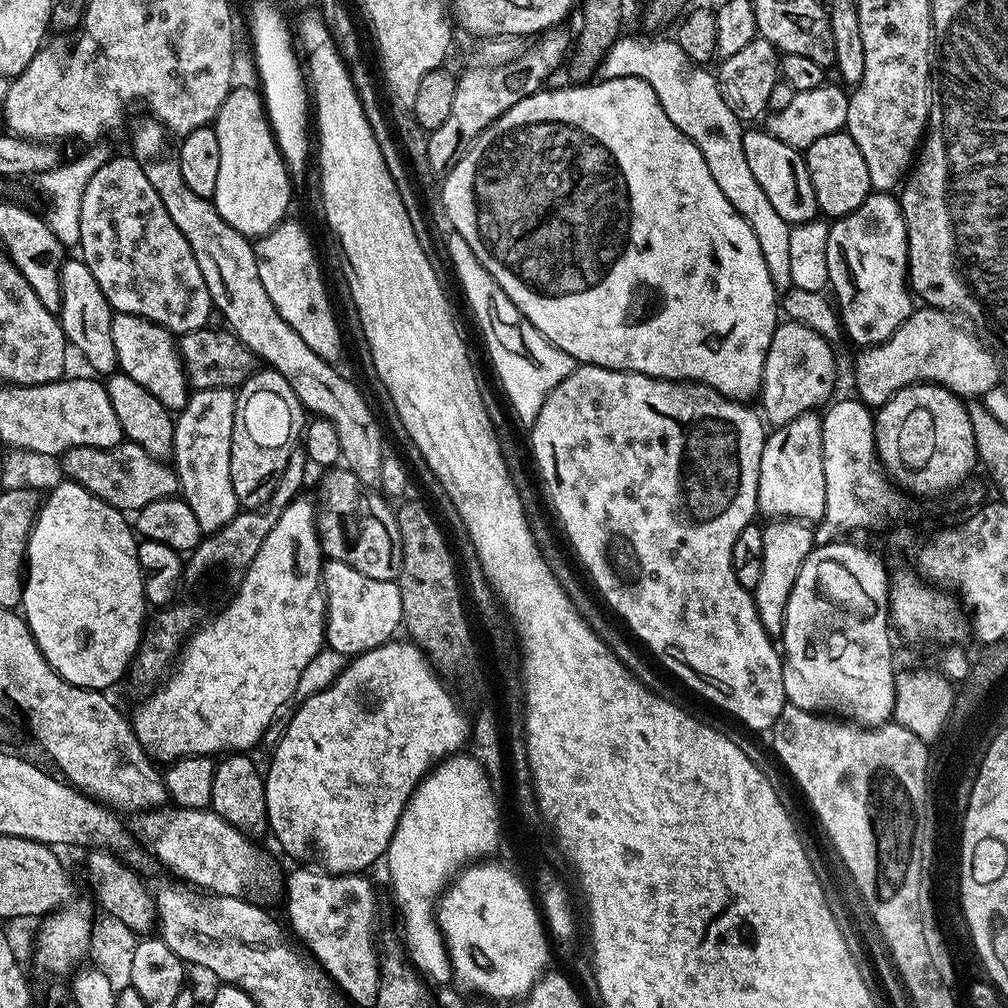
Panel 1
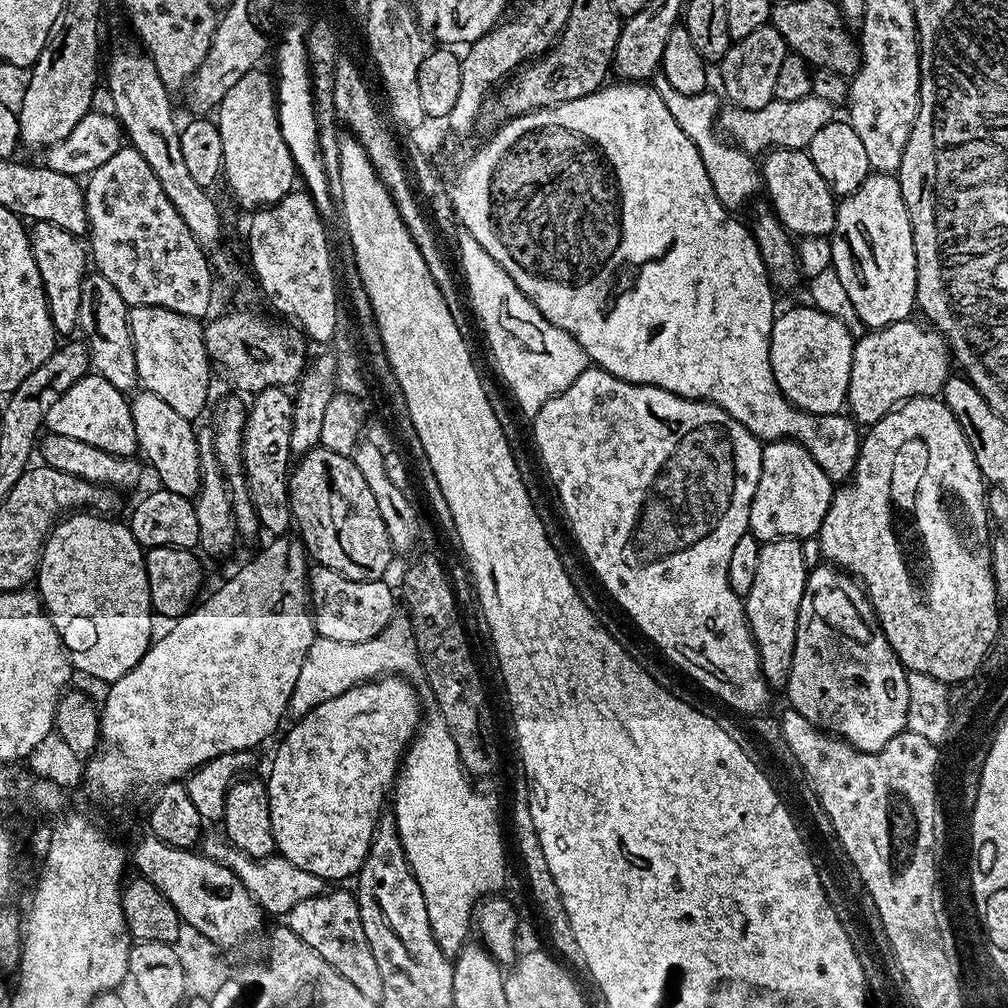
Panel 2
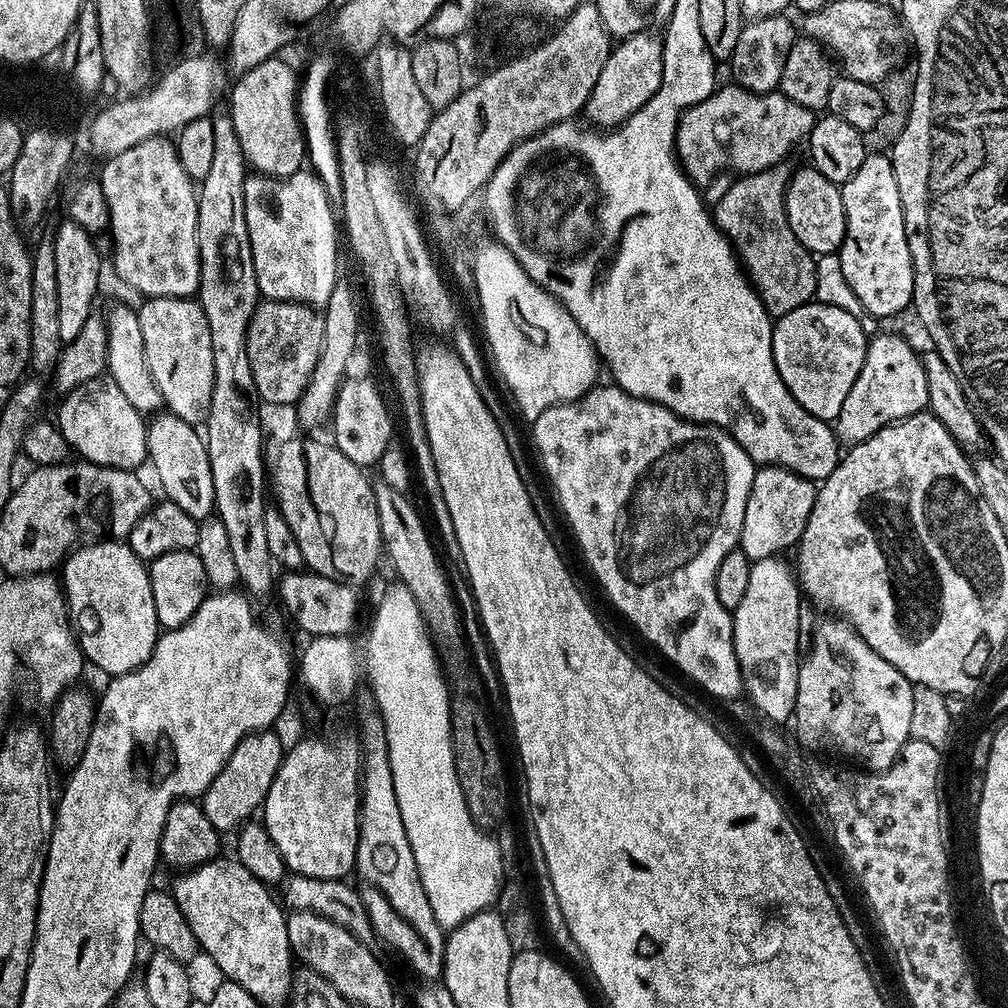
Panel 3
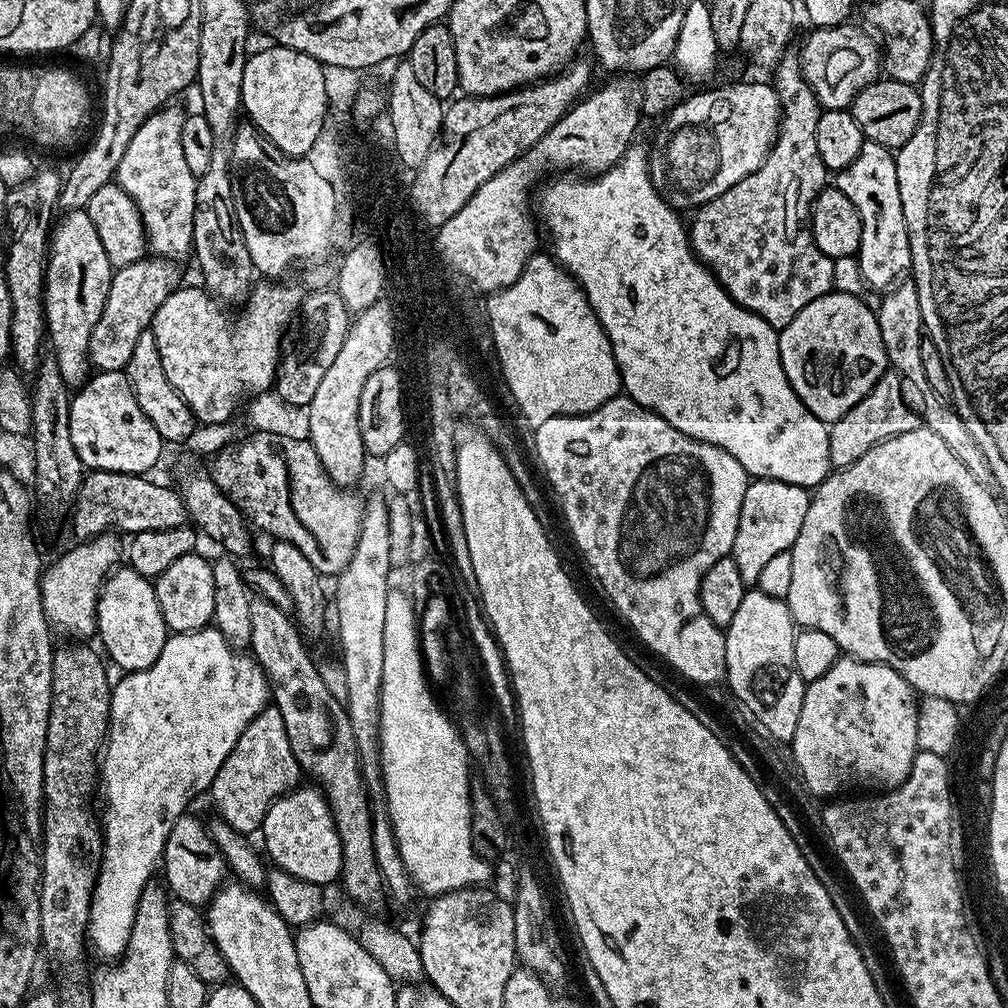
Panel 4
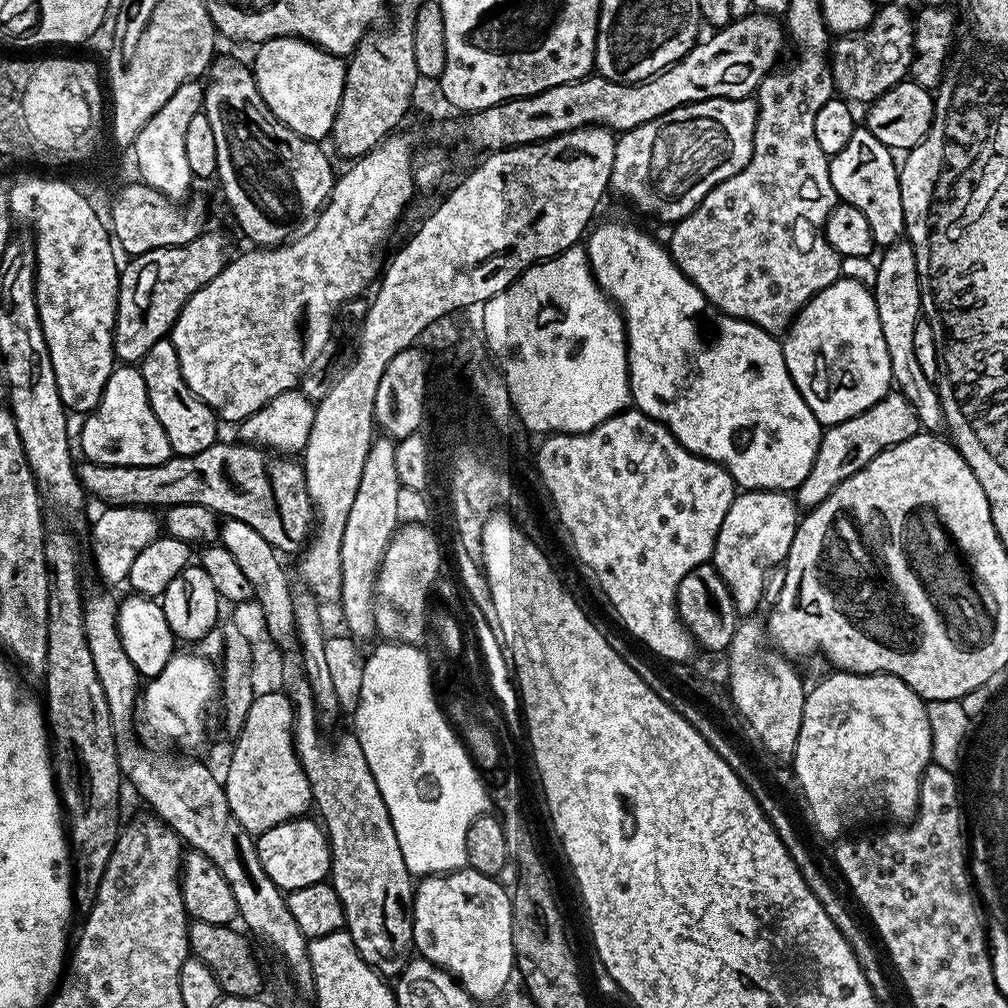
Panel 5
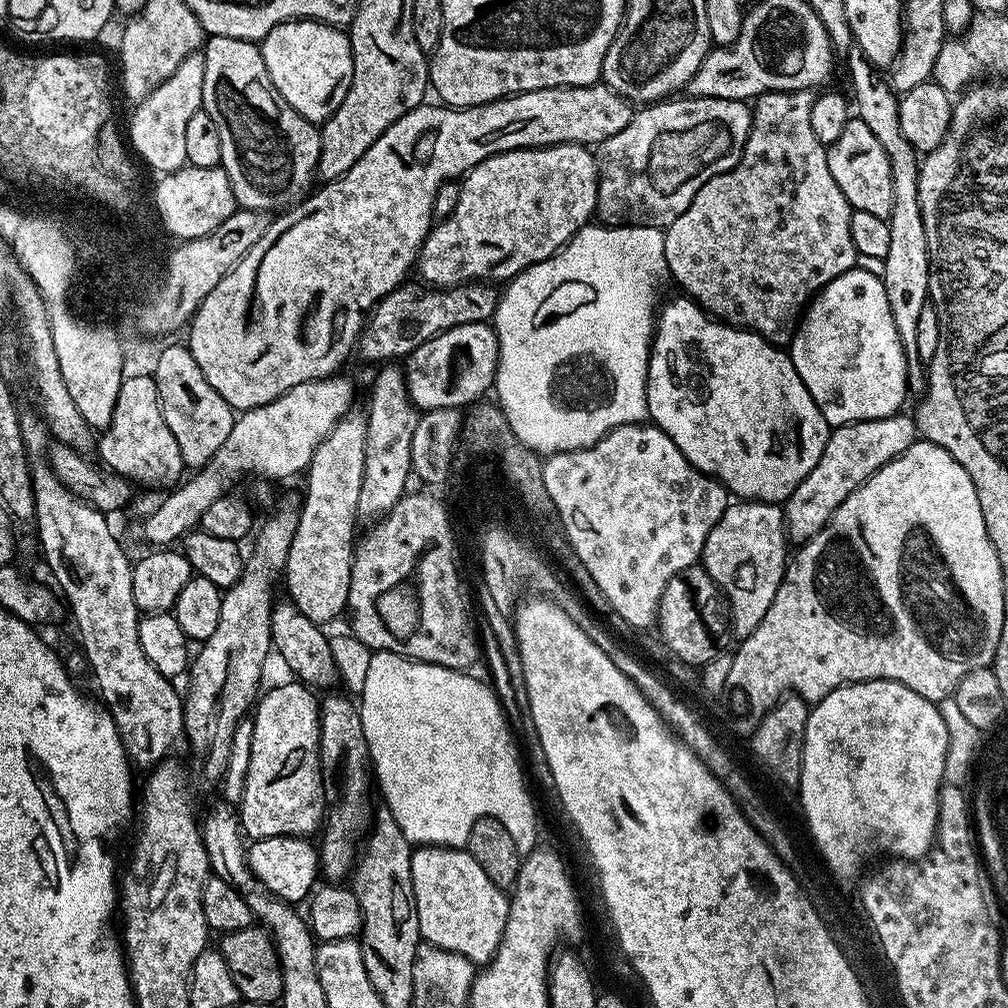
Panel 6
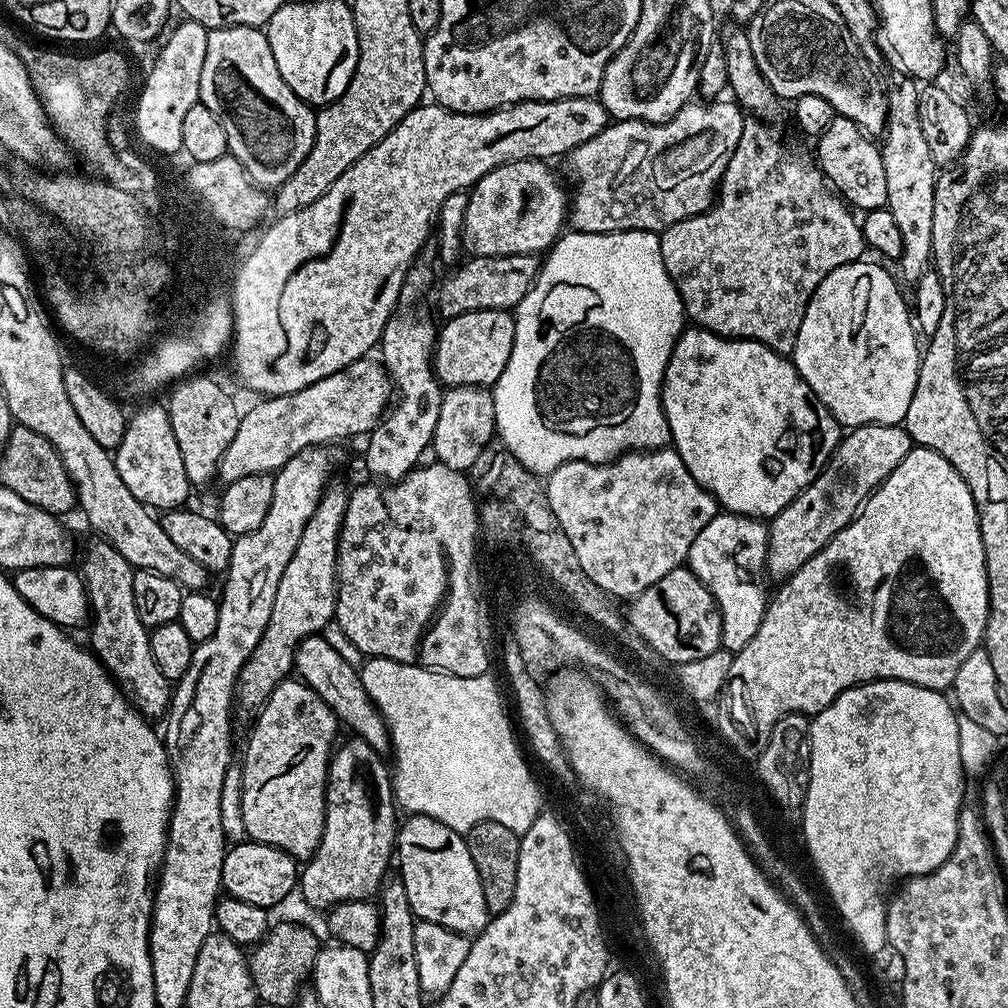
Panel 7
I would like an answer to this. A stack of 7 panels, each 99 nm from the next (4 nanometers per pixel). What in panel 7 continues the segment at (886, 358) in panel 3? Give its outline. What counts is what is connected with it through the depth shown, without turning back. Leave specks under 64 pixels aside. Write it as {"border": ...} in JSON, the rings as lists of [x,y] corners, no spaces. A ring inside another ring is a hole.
{"border":[[[864,424],[841,435],[828,464],[786,506],[777,516],[771,517],[768,524],[768,570],[767,575],[783,582],[795,574],[818,550],[822,550],[856,517],[861,504],[871,496],[872,491],[883,482],[906,458],[913,447],[910,434],[899,424]]]}

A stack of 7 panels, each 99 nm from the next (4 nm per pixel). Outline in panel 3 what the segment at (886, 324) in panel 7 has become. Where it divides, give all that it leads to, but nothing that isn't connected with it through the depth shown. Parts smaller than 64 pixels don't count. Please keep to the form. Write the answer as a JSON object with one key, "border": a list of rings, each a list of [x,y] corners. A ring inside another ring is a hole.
{"border":[[[809,302],[798,306],[773,323],[772,353],[778,366],[778,374],[782,374],[782,382],[786,382],[795,400],[819,420],[832,422],[835,421],[838,410],[842,410],[842,402],[846,402],[846,394],[850,394],[850,386],[854,386],[858,370],[862,370],[870,336],[869,333],[864,333],[864,328],[854,313],[847,312],[836,304],[816,303]]]}

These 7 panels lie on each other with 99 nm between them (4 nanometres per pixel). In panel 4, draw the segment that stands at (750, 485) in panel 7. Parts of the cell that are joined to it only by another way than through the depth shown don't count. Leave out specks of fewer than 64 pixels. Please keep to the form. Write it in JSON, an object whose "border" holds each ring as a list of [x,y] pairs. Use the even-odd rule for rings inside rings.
{"border":[[[633,146],[613,168],[609,168],[606,172],[593,175],[591,178],[584,174],[561,176],[564,176],[561,180],[549,182],[548,197],[545,198],[544,205],[540,208],[541,217],[539,216],[539,219],[542,221],[543,231],[545,228],[549,238],[552,239],[553,253],[551,252],[551,255],[556,263],[565,272],[571,274],[579,284],[610,342],[616,365],[620,371],[623,391],[632,399],[637,400],[643,408],[649,408],[651,412],[658,413],[666,422],[670,422],[670,426],[674,426],[682,434],[707,444],[717,444],[722,450],[726,450],[726,454],[738,458],[738,466],[742,466],[742,470],[746,470],[749,477],[758,480],[790,482],[794,486],[815,490],[826,479],[829,472],[833,471],[830,462],[829,425],[819,420],[801,402],[796,391],[790,386],[786,378],[786,370],[782,370],[780,337],[777,329],[772,328],[762,318],[758,318],[758,314],[734,302],[728,291],[717,282],[711,270],[696,259],[692,245],[688,243],[688,228],[685,221],[684,224],[680,221],[681,213],[661,198],[659,187],[652,182],[649,153],[644,153],[639,146]]]}

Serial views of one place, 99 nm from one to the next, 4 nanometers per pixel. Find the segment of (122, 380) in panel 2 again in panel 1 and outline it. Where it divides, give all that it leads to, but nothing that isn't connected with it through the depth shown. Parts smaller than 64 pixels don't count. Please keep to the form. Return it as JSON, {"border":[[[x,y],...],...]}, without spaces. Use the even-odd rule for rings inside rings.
{"border":[[[65,259],[60,267],[60,310],[58,319],[64,339],[80,347],[84,360],[96,372],[112,374],[117,371],[116,351],[112,337],[113,310],[106,294],[102,292],[98,282],[94,282],[94,274],[85,266],[83,259]]]}

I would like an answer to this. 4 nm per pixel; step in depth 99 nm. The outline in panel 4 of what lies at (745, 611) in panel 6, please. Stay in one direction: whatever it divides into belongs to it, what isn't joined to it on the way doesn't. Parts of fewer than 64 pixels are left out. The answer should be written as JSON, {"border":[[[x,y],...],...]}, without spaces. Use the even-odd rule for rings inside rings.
{"border":[[[753,479],[746,490],[746,498],[742,498],[742,514],[738,518],[738,534],[734,538],[731,556],[738,562],[738,570],[742,573],[745,585],[752,586],[756,579],[779,558],[787,553],[802,530],[802,522],[806,519],[806,510],[810,499],[809,489],[794,486],[790,482],[777,480]]]}

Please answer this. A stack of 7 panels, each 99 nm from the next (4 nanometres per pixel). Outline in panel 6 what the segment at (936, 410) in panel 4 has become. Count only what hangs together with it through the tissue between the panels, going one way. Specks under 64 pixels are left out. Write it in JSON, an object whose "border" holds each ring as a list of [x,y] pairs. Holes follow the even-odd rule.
{"border":[[[852,50],[848,56],[848,72],[852,75],[851,99],[855,115],[866,126],[870,126],[874,138],[882,142],[886,158],[890,158],[892,175],[892,212],[886,218],[890,226],[890,250],[882,261],[882,279],[886,286],[886,302],[890,302],[890,314],[894,314],[894,326],[898,326],[898,338],[908,359],[908,387],[920,394],[926,388],[926,368],[918,358],[918,318],[922,306],[929,303],[928,295],[928,239],[926,226],[922,226],[922,214],[918,202],[918,174],[920,160],[918,153],[902,134],[899,125],[899,104],[897,93],[887,83],[876,84],[874,65],[863,52]],[[856,99],[856,100],[855,100]]]}

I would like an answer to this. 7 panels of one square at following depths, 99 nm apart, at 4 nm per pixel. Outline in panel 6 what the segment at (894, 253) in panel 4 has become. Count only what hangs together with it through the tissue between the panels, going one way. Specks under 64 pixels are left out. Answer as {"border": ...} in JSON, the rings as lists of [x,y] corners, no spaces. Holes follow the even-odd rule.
{"border":[[[850,118],[846,122],[846,130],[842,130],[839,135],[838,142],[827,145],[827,150],[830,174],[834,174],[838,190],[842,190],[853,209],[887,218],[892,212],[890,158],[886,158],[886,150],[882,150],[882,142],[874,138],[870,126],[866,126],[866,122],[859,118]]]}

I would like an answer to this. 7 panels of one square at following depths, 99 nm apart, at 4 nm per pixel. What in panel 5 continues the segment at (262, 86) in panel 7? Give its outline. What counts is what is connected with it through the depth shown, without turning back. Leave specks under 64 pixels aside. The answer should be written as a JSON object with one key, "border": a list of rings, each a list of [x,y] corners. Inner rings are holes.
{"border":[[[213,59],[207,73],[202,109],[206,118],[210,118],[210,127],[214,129],[218,145],[216,176],[229,206],[232,207],[232,216],[236,219],[237,226],[253,240],[251,243],[256,246],[279,246],[291,241],[298,230],[303,229],[327,204],[334,183],[332,164],[317,141],[294,134],[294,130],[283,124],[268,109],[266,102],[262,102],[262,94],[258,94],[256,79],[247,63],[220,59]]]}

